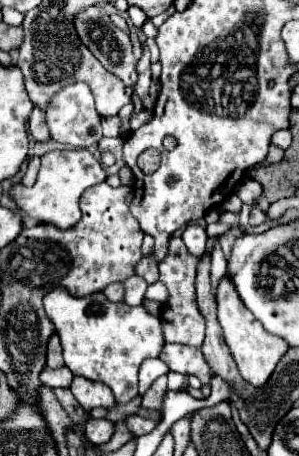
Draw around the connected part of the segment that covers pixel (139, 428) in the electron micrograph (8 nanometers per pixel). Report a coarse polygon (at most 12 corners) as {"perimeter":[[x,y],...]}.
{"perimeter":[[140,416],[124,420],[128,430],[136,436],[154,430],[152,420]]}

